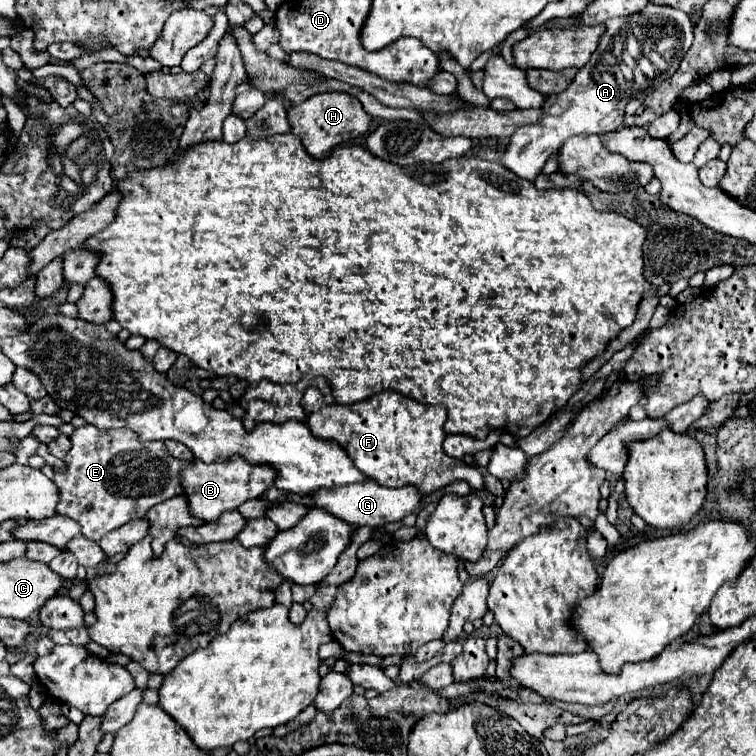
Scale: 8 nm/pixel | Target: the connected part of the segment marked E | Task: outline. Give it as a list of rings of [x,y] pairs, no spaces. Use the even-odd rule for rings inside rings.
[[[86,424],[70,434],[70,442],[72,450],[64,458],[64,468],[54,470],[52,478],[60,492],[56,514],[76,520],[82,528],[82,534],[96,542],[106,532],[118,530],[130,520],[144,518],[152,506],[172,496],[180,496],[180,470],[192,464],[170,456],[160,440],[136,440],[136,434],[128,432],[128,428],[104,432]]]

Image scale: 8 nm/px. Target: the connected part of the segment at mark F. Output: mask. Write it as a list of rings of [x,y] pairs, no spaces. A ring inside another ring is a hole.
[[[308,388],[300,404],[306,412],[306,424],[312,434],[336,442],[354,466],[380,486],[416,486],[422,496],[430,496],[458,480],[466,480],[472,490],[484,488],[484,478],[476,468],[442,450],[446,438],[442,430],[446,412],[440,406],[420,404],[408,396],[400,396],[398,392],[380,392],[380,396],[372,396],[372,400],[362,400],[360,404],[350,406],[324,404],[324,398],[316,388]]]

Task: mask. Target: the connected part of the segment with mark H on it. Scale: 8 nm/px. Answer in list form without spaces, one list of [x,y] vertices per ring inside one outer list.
[[[320,92],[310,96],[306,102],[288,108],[292,134],[302,140],[306,152],[314,158],[326,158],[338,144],[362,136],[370,128],[370,116],[364,112],[358,98],[346,92]]]

